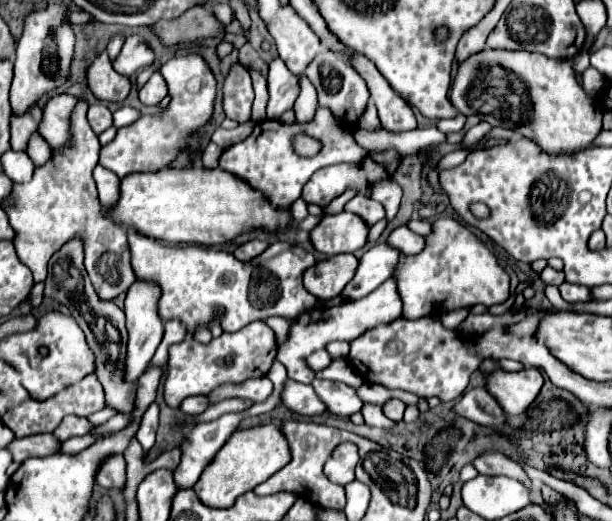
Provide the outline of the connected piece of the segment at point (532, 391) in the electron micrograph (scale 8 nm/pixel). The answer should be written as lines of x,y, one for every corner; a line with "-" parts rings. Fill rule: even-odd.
523,369
519,373
495,371
489,375
487,389
493,391
499,405
509,415
525,415
543,387
539,369

